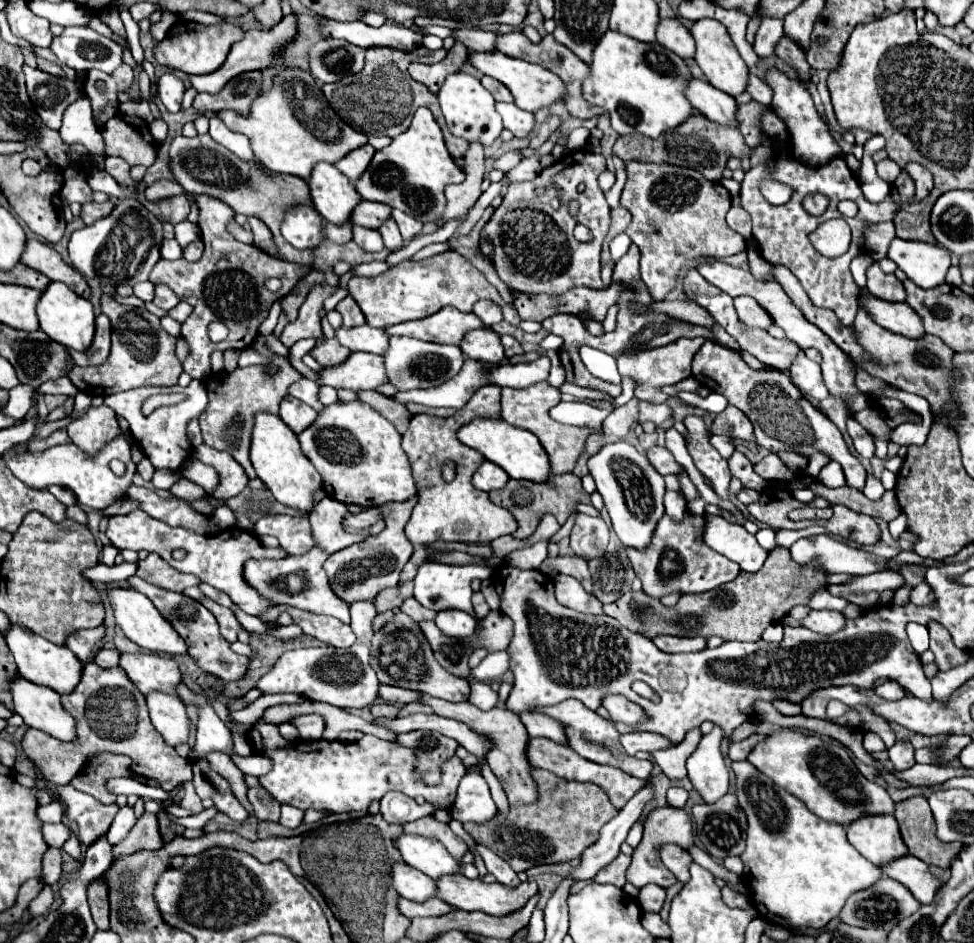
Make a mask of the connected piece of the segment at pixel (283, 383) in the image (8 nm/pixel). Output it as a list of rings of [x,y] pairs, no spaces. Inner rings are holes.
[[[269,351],[273,357],[273,363],[279,365],[279,373],[271,375],[265,373],[265,367],[255,365],[255,367],[235,367],[231,373],[225,375],[215,375],[211,373],[203,383],[209,393],[209,405],[205,413],[201,413],[199,423],[201,423],[201,433],[203,433],[203,443],[209,447],[215,447],[219,451],[231,453],[249,479],[255,479],[255,469],[249,461],[249,443],[251,443],[251,429],[253,429],[253,415],[257,411],[267,411],[267,413],[279,413],[279,403],[287,395],[287,389],[293,381],[301,379],[301,373],[291,367],[291,363],[285,357],[279,357]]]

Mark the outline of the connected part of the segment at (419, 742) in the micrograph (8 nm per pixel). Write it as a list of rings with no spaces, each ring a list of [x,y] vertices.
[[[433,731],[401,733],[401,735],[397,735],[397,745],[415,749],[417,759],[419,759],[417,773],[427,783],[437,783],[441,779],[441,775],[439,775],[441,761],[451,759],[459,747],[457,741],[453,741],[441,733],[433,733]]]

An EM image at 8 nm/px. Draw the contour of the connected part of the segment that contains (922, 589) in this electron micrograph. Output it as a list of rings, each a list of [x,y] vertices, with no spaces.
[[[925,581],[919,583],[917,587],[911,589],[909,601],[915,603],[915,605],[931,605],[933,603],[933,591],[931,591],[931,587]]]

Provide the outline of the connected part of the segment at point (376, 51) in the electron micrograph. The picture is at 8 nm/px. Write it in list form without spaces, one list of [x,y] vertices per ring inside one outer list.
[[[419,45],[413,51],[399,51],[399,49],[391,49],[391,47],[369,47],[365,51],[365,67],[361,73],[357,75],[349,75],[343,77],[337,83],[329,83],[323,85],[323,93],[329,101],[329,105],[335,109],[335,113],[353,129],[357,129],[359,133],[365,135],[387,135],[387,137],[397,137],[403,131],[409,129],[413,113],[419,107],[427,107],[431,109],[431,113],[435,115],[443,135],[445,135],[445,145],[451,153],[451,157],[463,157],[469,143],[461,137],[453,137],[453,133],[449,133],[445,119],[441,117],[441,109],[437,103],[437,97],[425,89],[425,85],[413,81],[407,73],[409,63],[419,61],[419,63],[439,63],[443,61],[447,55],[445,49],[437,49],[437,51],[429,51],[427,47]]]

